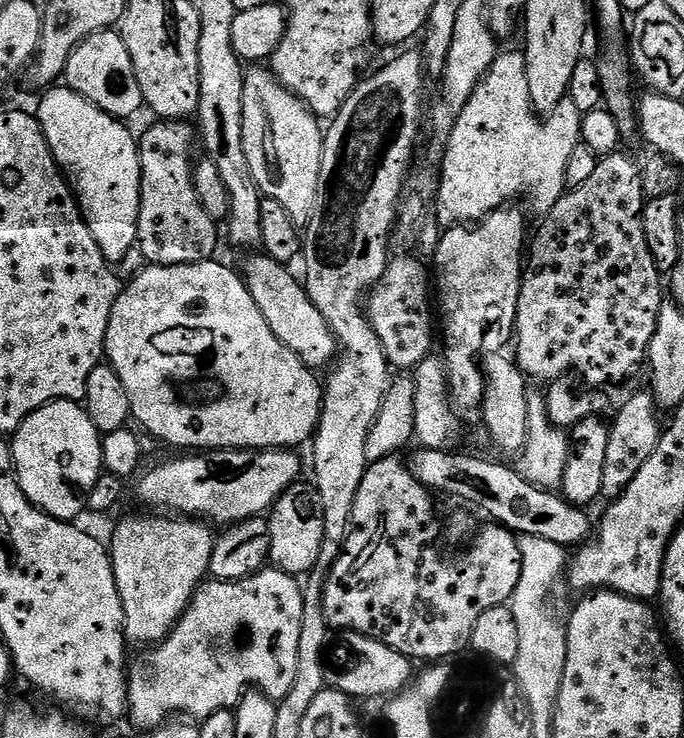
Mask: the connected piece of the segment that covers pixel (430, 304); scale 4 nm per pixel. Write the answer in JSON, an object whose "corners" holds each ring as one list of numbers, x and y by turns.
{"corners":[[393,255,388,261,382,278,372,287,366,297,366,311,370,326,374,326,374,334,378,334,378,342,382,342,382,350,386,354,389,365,393,369,409,368,415,370,424,359,431,357,432,343,438,340,438,320,432,317,434,312,434,280,430,268,412,256]]}

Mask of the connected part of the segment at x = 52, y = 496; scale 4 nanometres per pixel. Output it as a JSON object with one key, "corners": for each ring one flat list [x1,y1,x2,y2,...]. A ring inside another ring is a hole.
{"corners":[[55,400,30,414,22,426,11,437,12,463,16,466,16,480,20,483,22,494,41,512,53,516,55,520,75,521,76,515,85,511,88,495,102,475,104,459,100,441,102,433,96,429,88,416,87,407,75,400]]}

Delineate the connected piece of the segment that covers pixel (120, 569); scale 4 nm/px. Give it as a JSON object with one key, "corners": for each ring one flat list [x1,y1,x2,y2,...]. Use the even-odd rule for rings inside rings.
{"corners":[[144,514,148,516,132,516,129,520,124,520,112,532,112,544,110,543,110,555,112,558,112,569,114,570,114,578,118,586,118,594,122,598,122,610,124,611,124,635,127,643,144,644,140,646,155,646,160,641,165,640,172,633,172,627,180,621,184,611,188,609,189,604,192,603,192,596,195,594,197,588,205,583,206,577,209,575,208,567,210,566,210,558,214,554,214,546,216,545,216,536,213,529,209,527,203,519,200,518,164,518,168,520,159,520,159,515]]}

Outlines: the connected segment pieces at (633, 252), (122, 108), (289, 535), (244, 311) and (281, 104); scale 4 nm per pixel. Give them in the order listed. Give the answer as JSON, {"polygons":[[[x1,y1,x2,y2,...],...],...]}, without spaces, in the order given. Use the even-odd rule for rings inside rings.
{"polygons":[[[624,150,612,152,600,159,598,170,594,170,587,182,565,191,564,197,543,217,544,225,536,241,530,244,514,325,514,359,529,381,562,380,572,374,568,372,577,372,585,385,600,390,608,386,604,384,620,384,630,379,640,364,642,368,645,363,666,292,660,289,662,270,656,265,637,223,636,192,638,196,641,191,641,175,641,165,636,165],[627,224,632,224,628,232,620,232]],[[119,31,96,32,83,40,74,54,70,54,63,79,73,92,118,120,127,121,128,116,145,107,142,86,138,86,138,74,134,74,134,62,130,62,130,50,126,50,126,42]],[[297,482,290,485,276,499,266,516,270,530,268,558,271,567,297,578,307,577,315,570,324,537,322,498,318,494,315,483,304,483]],[[219,259,202,260,198,264,175,264,174,266,155,266,145,267,143,272,139,272,137,276,133,276,131,280,123,285,122,291,118,299,114,302,114,310,110,314,110,326,106,330,106,342,104,350,106,353,107,363,112,365,113,370,118,374,118,378,122,378,122,386,126,386,126,394,130,398,130,406,132,407,131,419,137,420,150,435,156,440,161,440,164,444,173,444,176,448,184,448,180,450,259,450,262,448,283,448,285,450,299,449,299,444,307,445,312,437,316,434,316,427,320,424,320,415,322,414,322,406,324,405,324,384,322,383,313,369,307,368,298,358,298,354,294,354,286,346,282,346,282,342,278,342,278,338,274,338,274,330,270,330,270,326,266,326,266,318,262,318,262,310,258,310,258,306,254,306,254,298,250,298,250,290,248,285,244,283,239,271,231,272,224,264,219,264]],[[264,66,247,69,242,90,242,150,246,150,250,174,261,193,267,199,276,200,297,226,307,225,311,221,312,211,318,202,318,174,322,166,325,134,320,124,318,117,277,78,275,72]]]}

